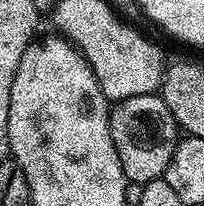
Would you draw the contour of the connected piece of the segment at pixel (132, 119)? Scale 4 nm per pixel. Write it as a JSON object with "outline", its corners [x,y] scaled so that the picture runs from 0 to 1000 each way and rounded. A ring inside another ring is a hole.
{"outline":[[[775,451],[632,466],[559,500],[544,558],[544,675],[574,718],[603,845],[627,888],[696,893],[770,874],[828,816],[858,709],[887,665],[873,602]]]}

